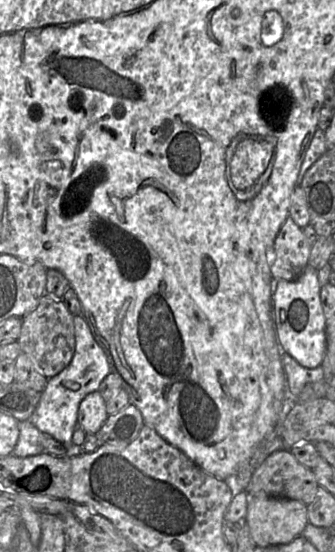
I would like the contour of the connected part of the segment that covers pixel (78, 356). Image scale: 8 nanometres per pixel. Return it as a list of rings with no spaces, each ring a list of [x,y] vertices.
[[[74,315],[74,332],[75,332],[75,353],[70,364],[59,374],[50,378],[41,394],[40,401],[29,419],[42,433],[49,435],[59,442],[63,443],[69,450],[69,455],[74,449],[82,451],[81,448],[75,448],[72,443],[72,435],[77,425],[78,409],[81,401],[89,393],[98,391],[101,382],[113,370],[107,360],[106,354],[102,347],[95,340],[90,326],[83,315]]]

